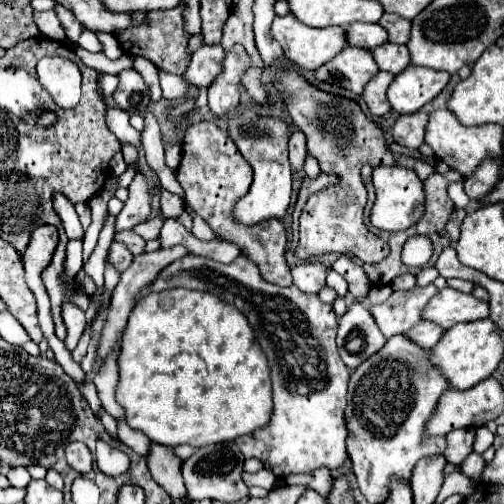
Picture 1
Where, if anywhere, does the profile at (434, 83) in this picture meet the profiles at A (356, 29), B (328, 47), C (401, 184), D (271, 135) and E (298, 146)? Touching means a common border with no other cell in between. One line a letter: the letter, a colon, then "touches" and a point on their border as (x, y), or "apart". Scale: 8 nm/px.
A: apart
B: apart
C: apart
D: apart
E: apart

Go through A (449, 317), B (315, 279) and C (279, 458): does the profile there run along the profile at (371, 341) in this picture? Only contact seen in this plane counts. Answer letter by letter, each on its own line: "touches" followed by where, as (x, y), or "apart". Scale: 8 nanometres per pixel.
A: apart
B: apart
C: touches (342, 359)

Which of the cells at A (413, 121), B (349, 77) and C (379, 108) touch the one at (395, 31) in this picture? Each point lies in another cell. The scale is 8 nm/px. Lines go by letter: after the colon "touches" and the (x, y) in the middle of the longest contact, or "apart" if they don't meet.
A: apart
B: apart
C: apart

